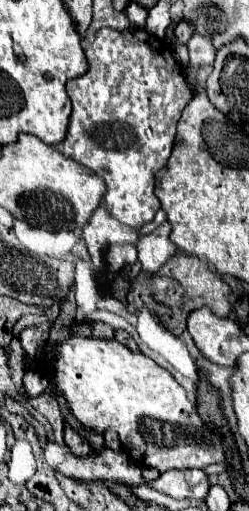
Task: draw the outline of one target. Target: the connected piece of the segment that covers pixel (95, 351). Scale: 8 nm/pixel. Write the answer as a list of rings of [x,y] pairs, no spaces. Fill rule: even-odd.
[[[73,335],[61,343],[59,355],[53,363],[51,387],[65,395],[71,413],[85,427],[93,427],[101,433],[105,429],[115,429],[125,453],[145,467],[157,467],[165,473],[169,469],[205,469],[207,465],[225,461],[221,437],[203,423],[197,413],[197,405],[187,397],[187,391],[173,379],[173,375],[141,351],[129,351],[115,339],[87,339]]]

